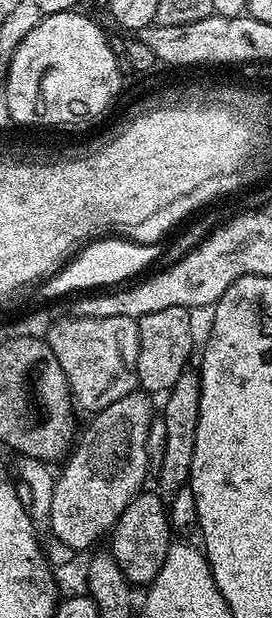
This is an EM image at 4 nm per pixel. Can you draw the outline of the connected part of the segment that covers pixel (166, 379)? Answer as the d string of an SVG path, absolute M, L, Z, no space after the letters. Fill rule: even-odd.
M164 307L161 311L153 311L153 315L145 315L138 318L139 322L139 350L137 351L137 379L139 380L138 388L148 395L166 394L168 389L181 379L181 375L192 364L191 348L195 345L195 333L191 330L192 310L182 309L181 307Z

